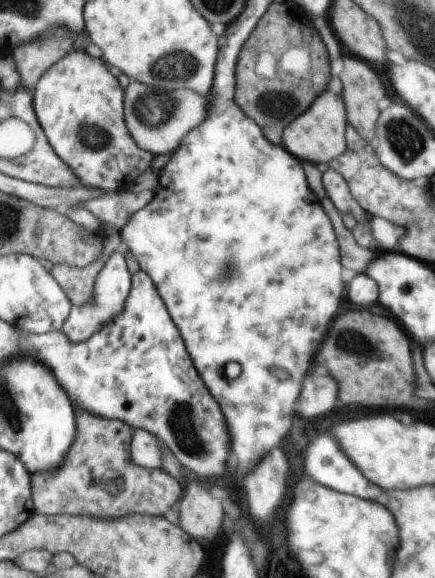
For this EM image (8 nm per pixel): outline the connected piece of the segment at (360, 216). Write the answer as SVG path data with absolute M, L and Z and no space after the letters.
M322 168L321 184L325 191L325 196L332 202L336 212L342 216L343 214L351 215L356 222L364 220L365 211L356 204L356 200L350 196L348 184L344 182L344 178L333 172L331 169Z

